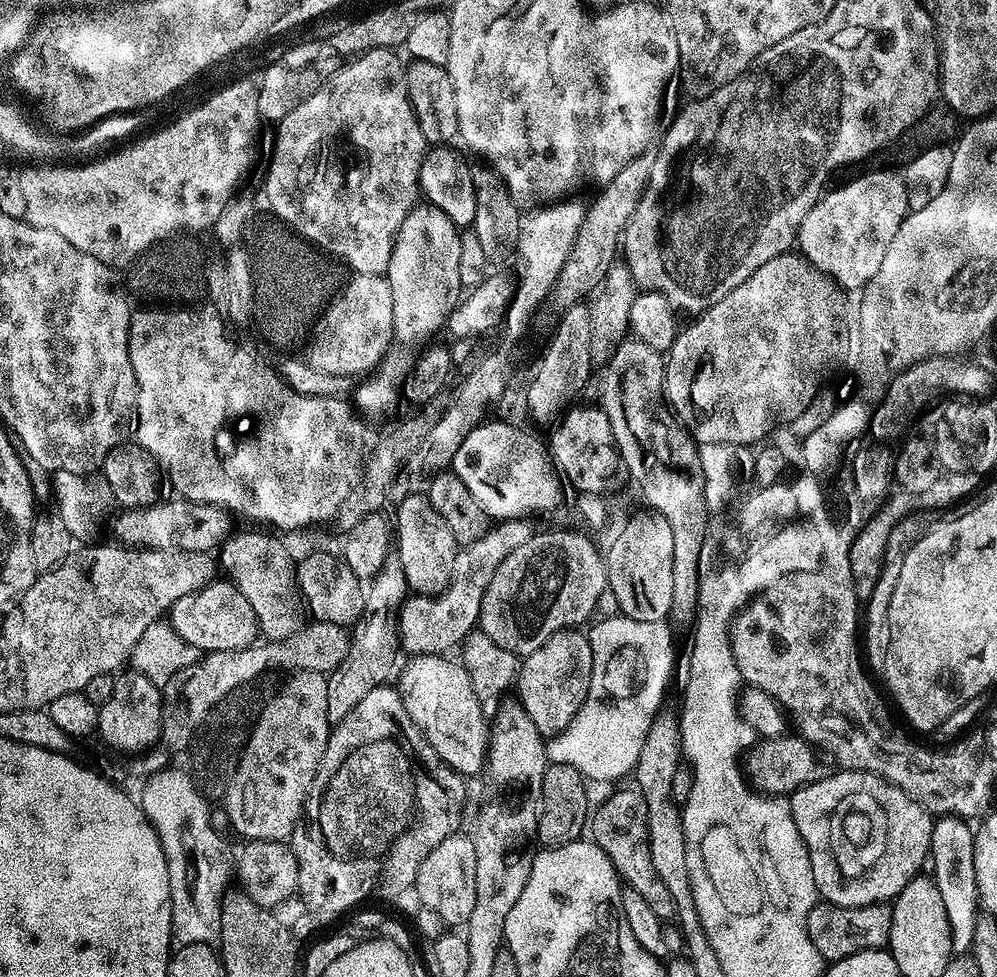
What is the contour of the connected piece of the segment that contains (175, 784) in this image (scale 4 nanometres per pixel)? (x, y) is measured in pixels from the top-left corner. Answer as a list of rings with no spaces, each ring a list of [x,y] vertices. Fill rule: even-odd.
[[[169,766],[161,772],[151,773],[143,781],[144,789],[138,797],[140,811],[158,834],[166,858],[172,903],[172,939],[177,945],[212,944],[220,939],[220,903],[226,891],[224,860],[216,849],[216,832],[212,829],[209,801],[194,786],[191,776],[183,767]]]

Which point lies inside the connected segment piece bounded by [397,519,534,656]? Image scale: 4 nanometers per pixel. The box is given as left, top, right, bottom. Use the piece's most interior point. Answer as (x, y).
(426, 625)

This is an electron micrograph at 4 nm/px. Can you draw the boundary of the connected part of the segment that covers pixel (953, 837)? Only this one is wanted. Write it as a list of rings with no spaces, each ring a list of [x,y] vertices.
[[[951,814],[937,817],[933,821],[929,848],[929,853],[934,858],[934,872],[931,877],[938,888],[938,894],[941,895],[942,906],[945,907],[955,955],[965,955],[971,951],[977,918],[980,915],[973,858],[975,833],[967,824],[969,823],[963,817]]]

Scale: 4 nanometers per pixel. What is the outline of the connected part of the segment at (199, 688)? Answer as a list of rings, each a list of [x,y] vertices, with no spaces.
[[[313,621],[285,640],[257,642],[238,651],[205,653],[192,665],[195,668],[208,668],[208,664],[216,664],[216,676],[212,676],[212,680],[200,680],[200,684],[192,684],[192,700],[188,700],[188,696],[180,696],[180,700],[168,700],[168,691],[161,689],[158,747],[162,754],[169,757],[175,755],[175,752],[183,753],[193,736],[194,728],[205,713],[229,693],[253,683],[258,676],[272,670],[330,674],[348,656],[350,644],[349,631],[343,625]]]

